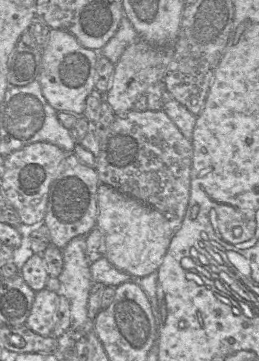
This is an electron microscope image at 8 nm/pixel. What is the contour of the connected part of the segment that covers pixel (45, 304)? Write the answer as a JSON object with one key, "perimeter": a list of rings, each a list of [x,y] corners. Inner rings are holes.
{"perimeter":[[[46,288],[35,293],[26,326],[42,336],[53,336],[59,293]]]}

